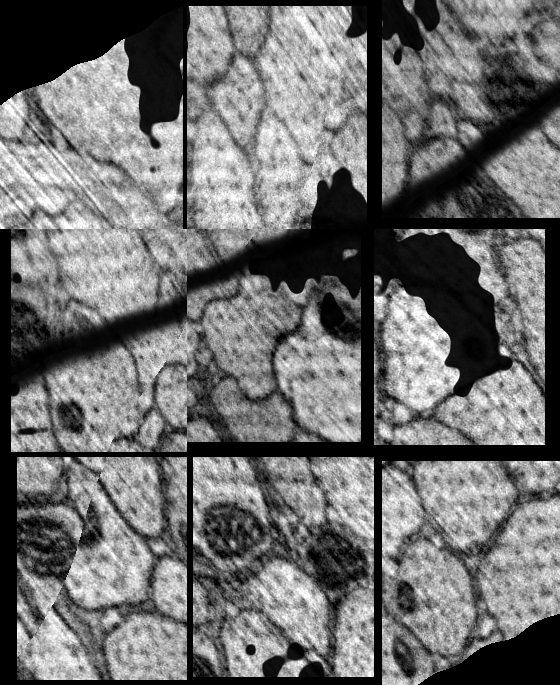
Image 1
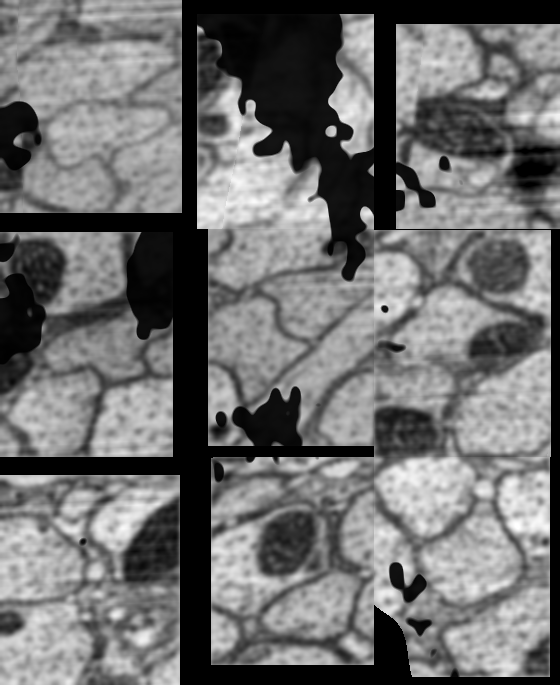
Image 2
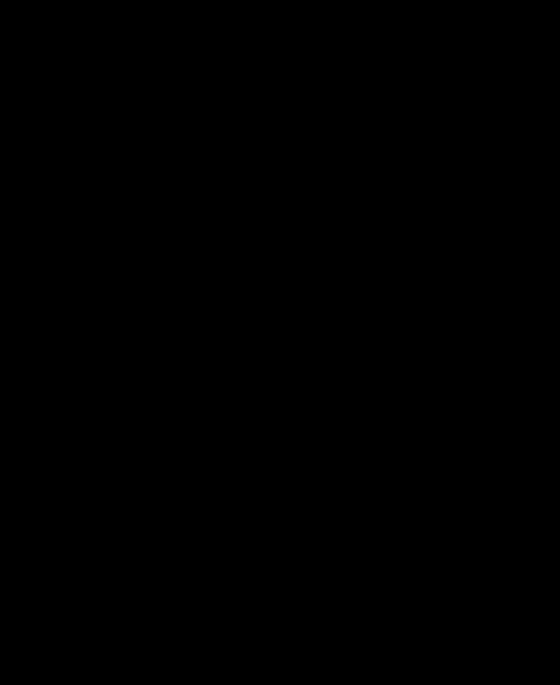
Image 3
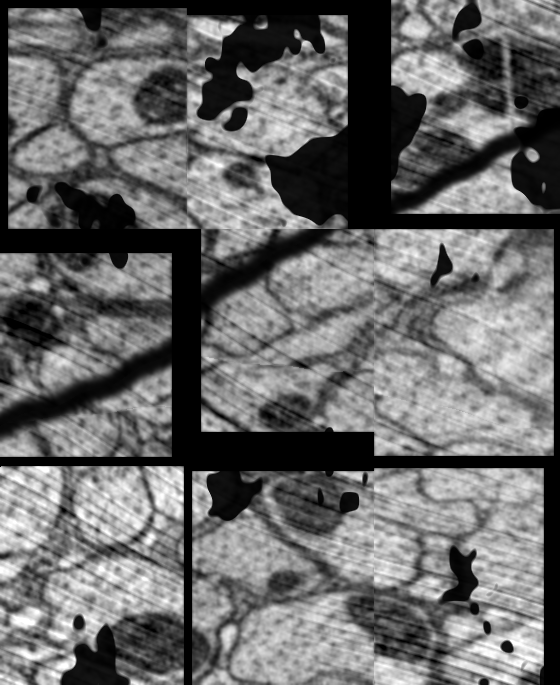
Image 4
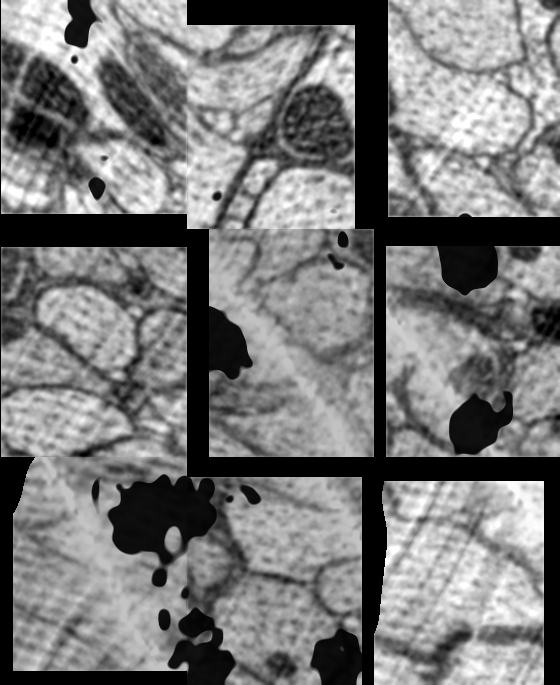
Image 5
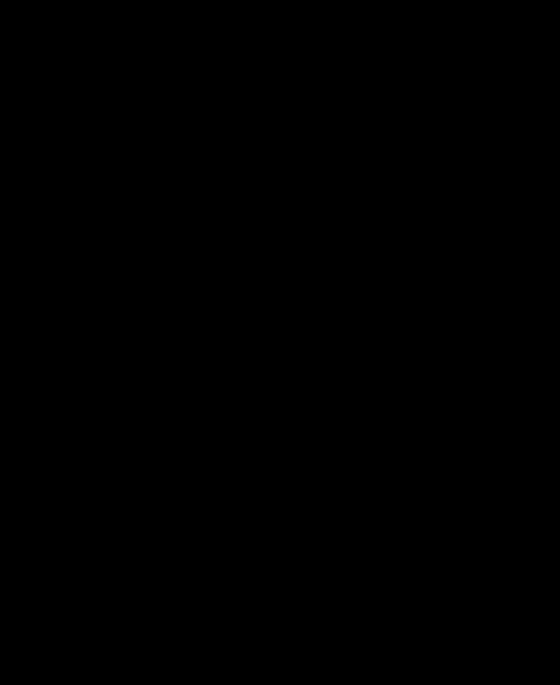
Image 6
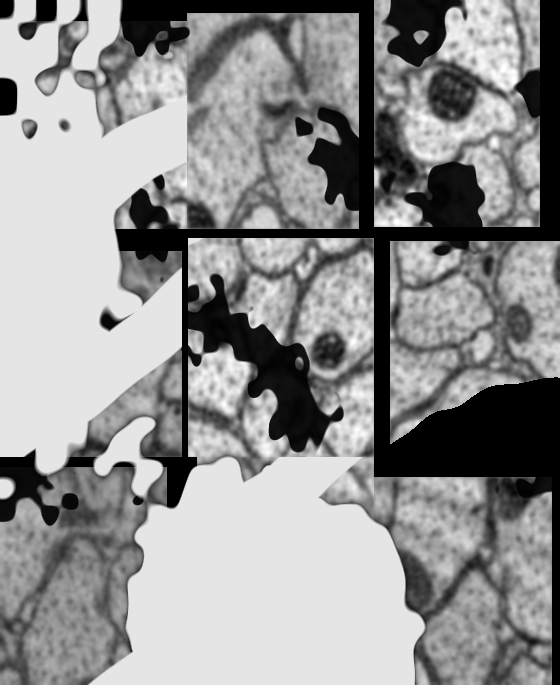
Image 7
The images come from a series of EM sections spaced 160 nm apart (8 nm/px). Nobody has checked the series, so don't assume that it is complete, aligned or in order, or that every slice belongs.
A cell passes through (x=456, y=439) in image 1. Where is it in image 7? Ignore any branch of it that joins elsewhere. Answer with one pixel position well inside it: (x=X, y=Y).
(x=398, y=385)

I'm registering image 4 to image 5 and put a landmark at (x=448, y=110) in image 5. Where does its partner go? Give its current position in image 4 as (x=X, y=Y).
(x=298, y=634)

